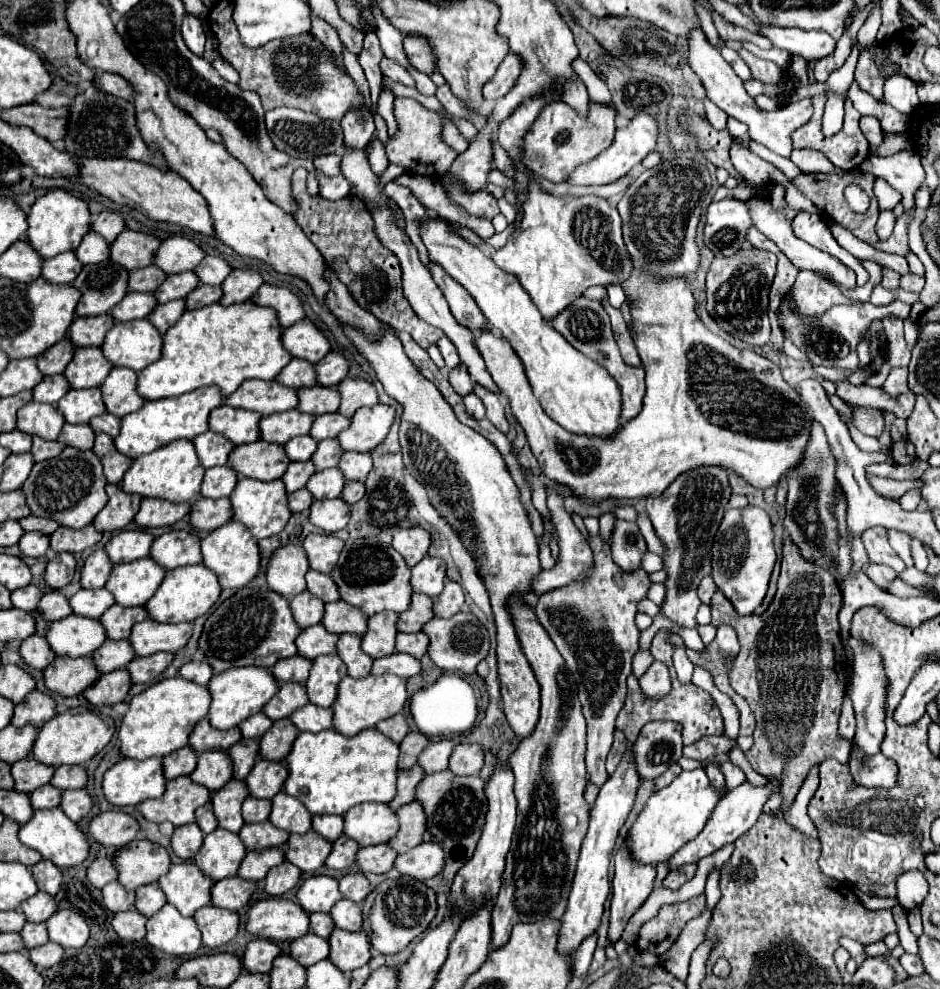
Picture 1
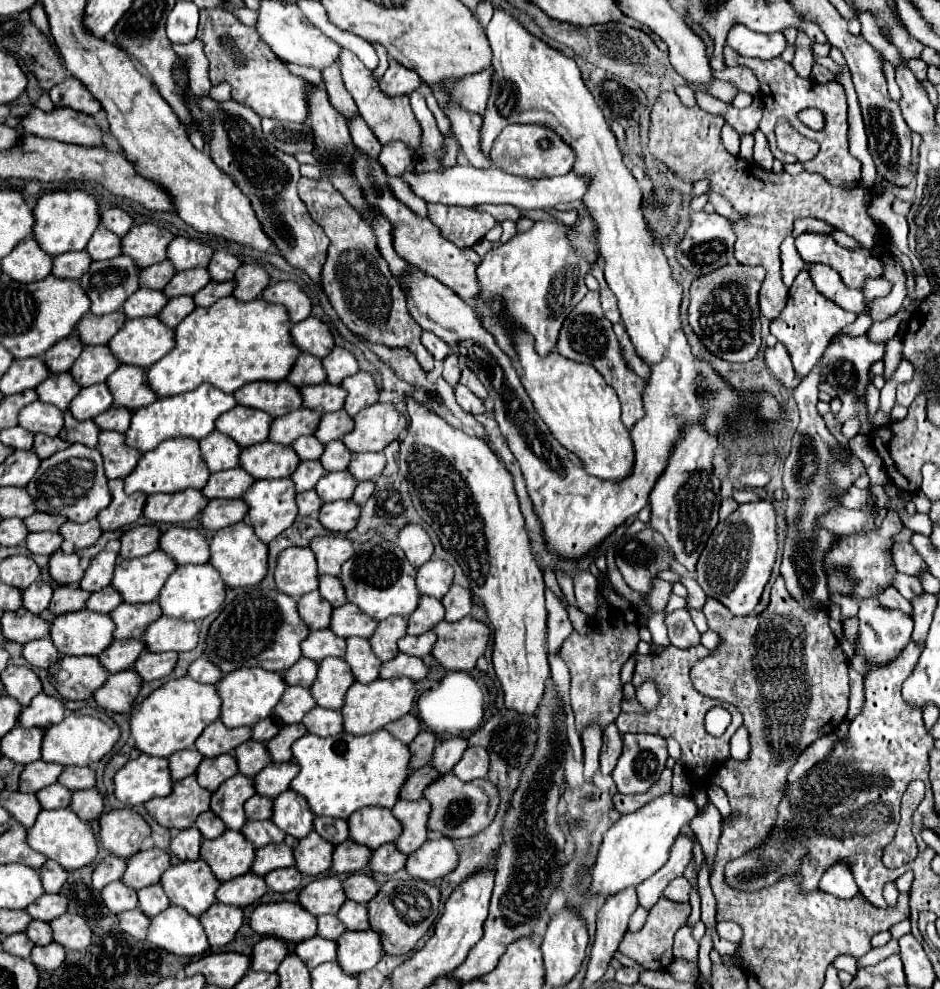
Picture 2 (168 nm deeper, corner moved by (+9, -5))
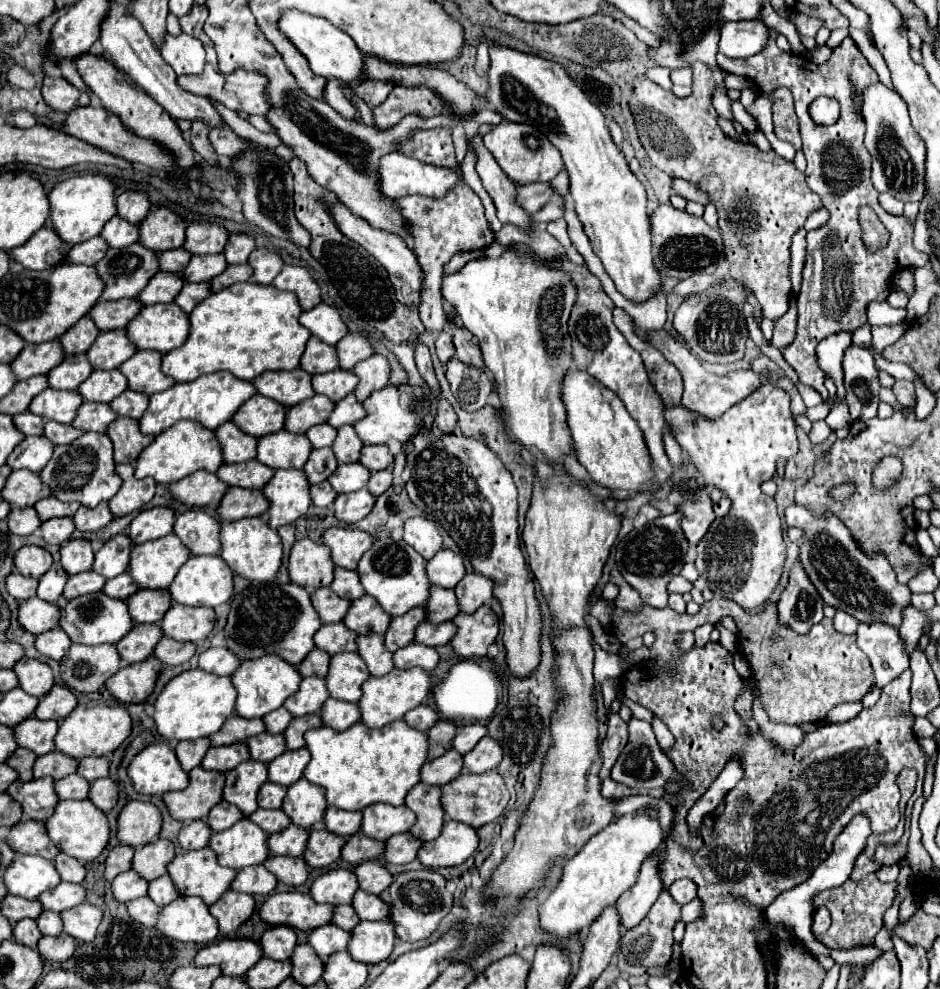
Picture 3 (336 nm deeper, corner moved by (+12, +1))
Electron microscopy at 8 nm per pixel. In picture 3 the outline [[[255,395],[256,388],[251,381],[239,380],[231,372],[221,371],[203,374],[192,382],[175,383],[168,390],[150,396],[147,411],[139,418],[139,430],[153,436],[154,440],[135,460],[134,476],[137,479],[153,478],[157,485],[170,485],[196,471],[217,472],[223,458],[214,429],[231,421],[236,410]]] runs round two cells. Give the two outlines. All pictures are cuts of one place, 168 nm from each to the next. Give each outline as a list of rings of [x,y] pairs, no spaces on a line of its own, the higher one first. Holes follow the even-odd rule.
[[[231,372],[203,374],[192,382],[175,383],[168,390],[150,396],[147,411],[139,418],[139,430],[156,437],[180,420],[190,420],[214,431],[224,422],[231,421],[236,410],[255,395],[256,388],[251,381],[239,380]]]
[[[180,420],[167,431],[156,435],[150,446],[135,460],[134,476],[137,479],[153,478],[157,485],[170,485],[196,471],[215,473],[223,463],[222,453],[213,430],[197,422]]]

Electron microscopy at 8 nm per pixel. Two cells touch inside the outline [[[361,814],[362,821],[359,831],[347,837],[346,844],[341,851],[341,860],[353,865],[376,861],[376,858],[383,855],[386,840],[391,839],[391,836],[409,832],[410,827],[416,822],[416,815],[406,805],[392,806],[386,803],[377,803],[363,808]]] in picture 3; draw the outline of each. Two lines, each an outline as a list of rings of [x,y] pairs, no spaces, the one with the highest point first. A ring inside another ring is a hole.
[[[372,804],[361,811],[360,833],[374,840],[386,841],[391,836],[409,832],[416,822],[416,815],[406,805]]]
[[[360,831],[347,837],[346,844],[341,851],[341,860],[349,864],[359,865],[362,862],[372,861],[383,855],[385,841],[374,840]]]

